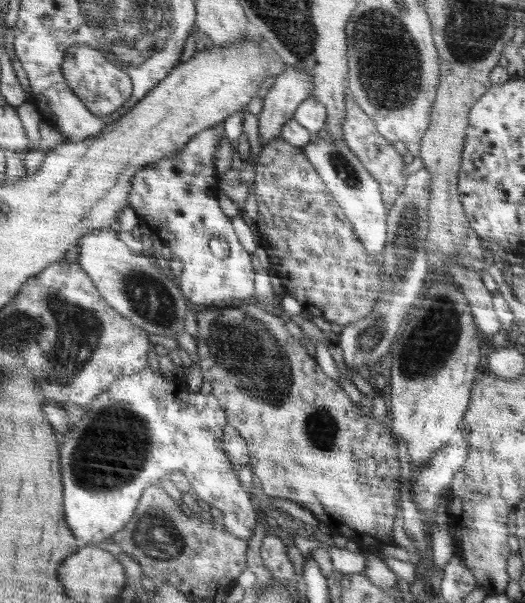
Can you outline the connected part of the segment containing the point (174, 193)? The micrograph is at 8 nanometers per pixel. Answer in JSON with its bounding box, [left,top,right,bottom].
[130,124,253,309]

